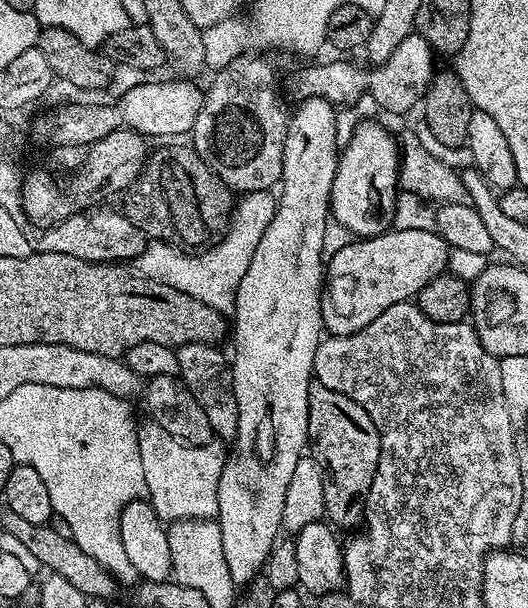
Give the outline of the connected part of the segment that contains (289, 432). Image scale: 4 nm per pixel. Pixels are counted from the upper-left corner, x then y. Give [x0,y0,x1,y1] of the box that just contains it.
[216,97,340,587]

